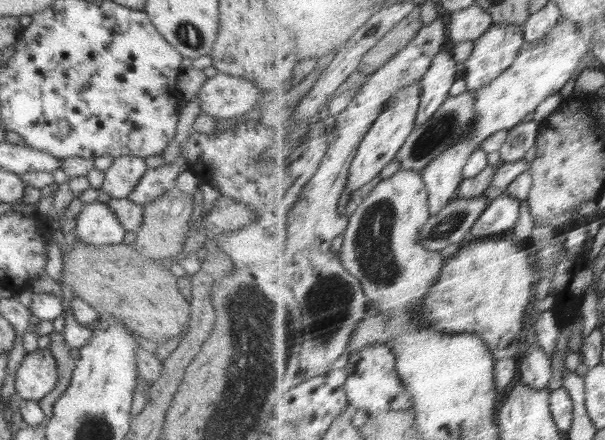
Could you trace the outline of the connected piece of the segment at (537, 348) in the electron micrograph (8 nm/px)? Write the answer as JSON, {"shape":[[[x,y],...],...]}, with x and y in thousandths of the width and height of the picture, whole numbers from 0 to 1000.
{"shape":[[[884,775],[871,786],[871,793],[858,811],[861,825],[860,861],[891,884],[909,884],[914,857],[914,814],[906,814],[906,800],[896,791],[893,777]]]}

